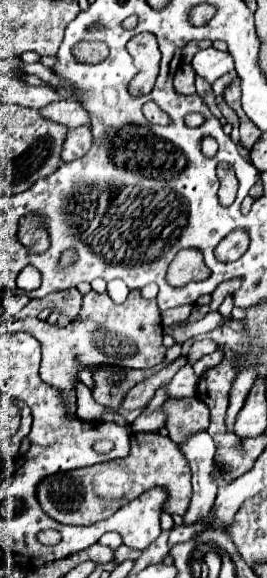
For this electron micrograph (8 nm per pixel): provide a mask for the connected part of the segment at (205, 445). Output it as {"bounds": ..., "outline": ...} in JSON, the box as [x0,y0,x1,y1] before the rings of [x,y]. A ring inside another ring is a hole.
{"bounds":[180,430,216,524],"outline":[[[206,430],[190,434],[182,444],[180,452],[188,460],[192,468],[192,502],[184,516],[184,524],[194,524],[210,512],[216,498],[216,482],[214,482],[214,440]]]}

